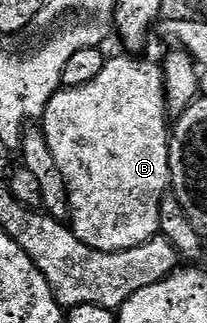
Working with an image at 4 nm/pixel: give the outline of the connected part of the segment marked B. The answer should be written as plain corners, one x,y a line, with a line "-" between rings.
145,56
124,57
110,57
105,63
103,72
99,72
99,76
95,76
95,80
91,80
91,84
87,84
86,86
71,86
58,90
57,95
47,104
43,119
45,139
55,156
57,170
63,172
63,180
69,193
68,221
71,223
71,228
75,232
75,236
79,236
79,240
83,240
83,244
87,244
91,248
102,250
103,252
119,252
127,248
135,248
147,240
158,237
161,228
159,224
159,208
161,207
161,201
171,186
169,181
171,114
167,109
165,100
165,71
158,63
156,66
155,63
148,62

